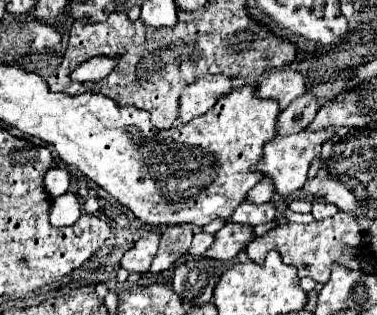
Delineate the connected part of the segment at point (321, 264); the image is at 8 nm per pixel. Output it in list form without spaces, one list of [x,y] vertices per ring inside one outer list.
[[[337,212],[333,218],[325,218],[325,220],[313,220],[311,224],[283,224],[277,226],[275,230],[269,230],[267,234],[255,238],[255,242],[251,242],[251,246],[247,246],[247,256],[253,262],[263,262],[263,258],[267,256],[269,250],[277,250],[283,256],[283,262],[295,266],[299,270],[299,278],[309,276],[319,284],[325,284],[329,280],[329,270],[333,262],[343,264],[349,270],[357,270],[359,264],[355,262],[355,258],[343,256],[341,254],[341,246],[349,244],[359,248],[361,246],[361,230],[359,224],[355,222],[353,214],[347,212]]]

